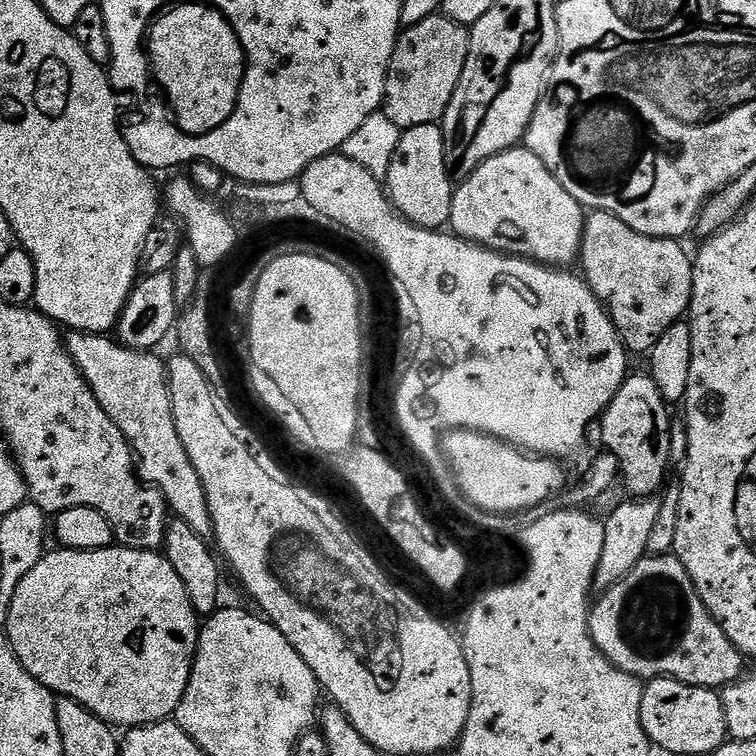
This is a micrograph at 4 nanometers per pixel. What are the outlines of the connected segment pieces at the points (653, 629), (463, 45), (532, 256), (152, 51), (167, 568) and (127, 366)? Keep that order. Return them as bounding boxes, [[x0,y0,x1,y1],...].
[[588,554,746,690],[382,14,469,130],[450,146,586,269],[146,4,246,136],[6,546,202,729],[66,331,212,541]]

